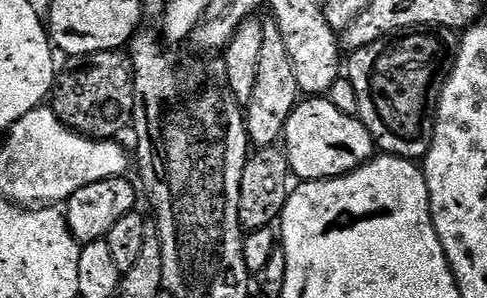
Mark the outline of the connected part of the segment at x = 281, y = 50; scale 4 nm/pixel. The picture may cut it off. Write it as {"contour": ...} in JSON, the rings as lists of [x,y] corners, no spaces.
{"contour":[[[272,19],[262,20],[261,30],[263,47],[259,50],[259,75],[255,75],[255,91],[251,91],[251,99],[247,102],[247,108],[243,114],[250,142],[257,147],[273,147],[282,140],[287,119],[293,114],[293,108],[299,104],[302,91],[295,79],[295,67],[291,67],[291,55],[287,55],[287,43],[283,43],[283,31],[279,31],[276,21]]]}

